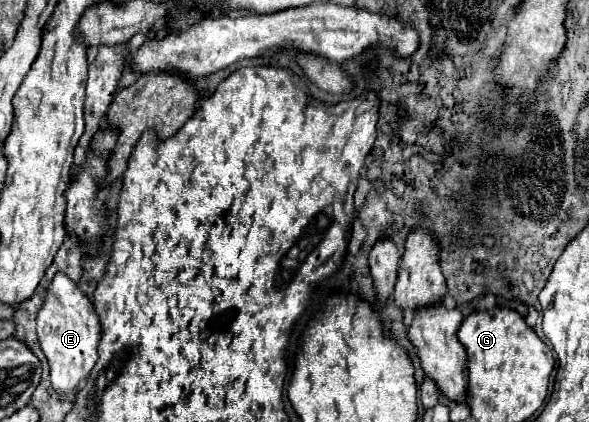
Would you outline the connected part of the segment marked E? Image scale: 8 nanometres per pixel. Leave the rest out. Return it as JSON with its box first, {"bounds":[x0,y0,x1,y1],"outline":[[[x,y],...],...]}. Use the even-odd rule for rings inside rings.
{"bounds":[36,272,100,392],"outline":[[[58,272],[52,278],[52,282],[44,284],[44,288],[46,288],[46,294],[36,314],[38,342],[50,364],[52,386],[60,392],[68,392],[88,378],[90,370],[98,360],[96,346],[100,340],[100,320],[88,296],[66,274]]]}

